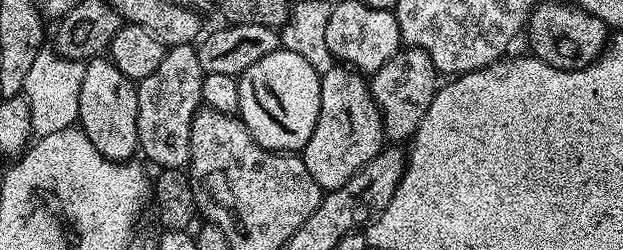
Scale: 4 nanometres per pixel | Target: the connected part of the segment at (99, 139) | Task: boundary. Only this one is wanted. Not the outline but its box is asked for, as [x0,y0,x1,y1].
[79,57,138,162]

